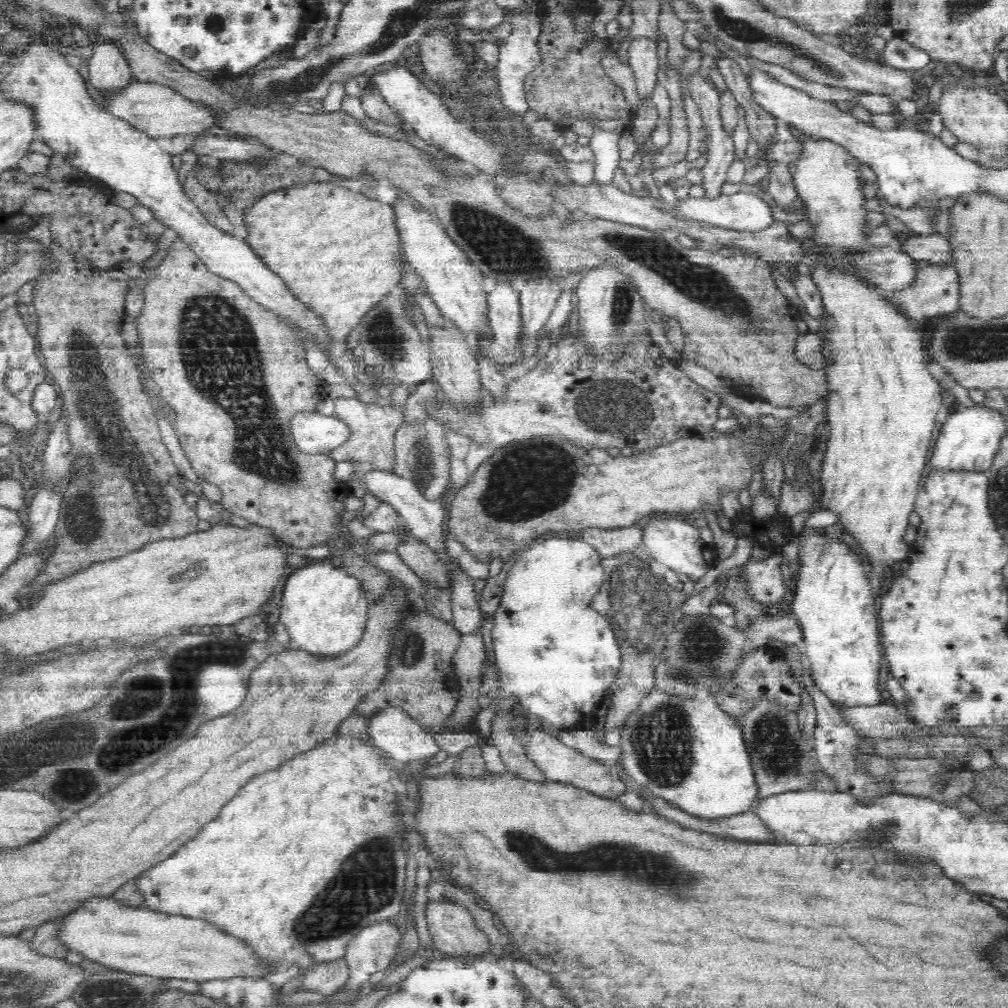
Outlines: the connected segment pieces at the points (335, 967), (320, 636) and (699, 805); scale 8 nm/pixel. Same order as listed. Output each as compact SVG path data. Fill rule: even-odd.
M336 958L332 961L318 962L313 969L303 971L300 990L334 995L342 990L349 980L349 966L346 959Z
M308 561L293 572L279 609L284 632L298 648L318 659L337 659L362 640L369 611L360 581L328 561Z
M653 689L652 694L642 700L638 710L628 718L621 733L621 746L624 749L624 760L620 763L623 771L647 789L650 795L662 799L670 807L676 807L691 819L714 824L728 820L730 816L742 815L756 804L756 783L742 733L738 730L735 718L719 710L714 700L684 702L674 696L654 692Z

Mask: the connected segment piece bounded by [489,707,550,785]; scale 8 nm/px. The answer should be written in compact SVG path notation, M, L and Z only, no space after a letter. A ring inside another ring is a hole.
M501 707L498 708L497 714L498 716L493 722L489 743L496 746L501 761L504 761L508 772L524 781L530 781L530 783L538 783L538 785L550 783L546 775L527 758L525 746L519 744L506 731L508 730L507 722L503 718Z

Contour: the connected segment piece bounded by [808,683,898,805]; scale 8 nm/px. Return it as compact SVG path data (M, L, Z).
M812 683L808 686L810 686L810 695L813 697L817 711L816 728L812 739L815 743L818 762L820 762L821 774L824 774L826 779L830 779L832 790L854 797L856 803L862 805L869 805L880 797L898 793L891 776L873 774L869 771L869 760L878 758L878 751L874 751L874 746L880 744L877 739L864 736L852 725L846 724L842 713L832 706L826 696L823 696Z

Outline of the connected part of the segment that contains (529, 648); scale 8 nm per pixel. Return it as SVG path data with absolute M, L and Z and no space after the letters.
M548 534L544 538L546 540L542 540L542 542L534 542L518 558L518 562L508 570L502 596L500 596L500 602L498 602L494 612L495 619L491 636L497 668L499 668L500 685L502 685L502 692L505 691L507 694L518 697L527 713L542 717L544 722L553 728L554 732L596 726L596 712L605 707L610 694L610 688L616 684L616 676L618 676L618 670L620 670L620 663L622 662L620 659L620 647L618 647L610 621L602 616L600 611L594 610L590 606L592 598L600 592L600 586L604 584L605 568L602 566L603 558L599 555L598 549L594 548L594 545L588 544L582 538L575 540L572 538L572 535L563 534Z

